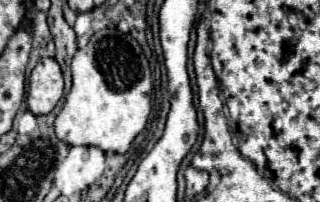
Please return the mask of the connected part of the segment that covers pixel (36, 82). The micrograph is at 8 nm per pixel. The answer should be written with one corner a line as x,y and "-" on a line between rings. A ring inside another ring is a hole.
42,57
30,73
26,103
34,115
48,115
64,93
60,65
52,57

